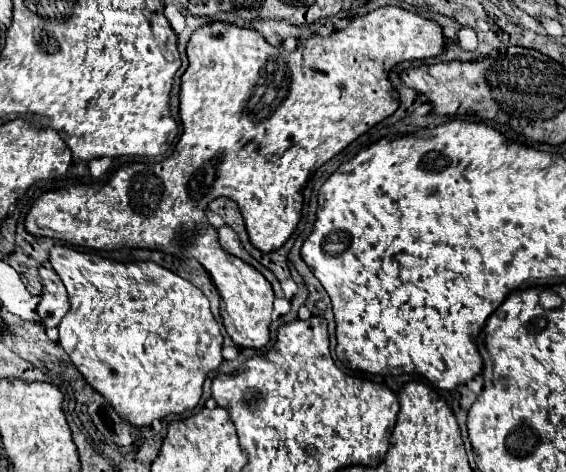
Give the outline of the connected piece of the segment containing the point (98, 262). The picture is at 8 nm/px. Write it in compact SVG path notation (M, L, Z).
M57 244L51 248L51 256L49 256L53 270L61 276L67 292L69 292L69 302L71 302L71 310L65 314L65 318L59 324L59 344L61 348L69 354L71 362L75 364L75 368L83 374L83 378L101 394L105 396L111 406L115 408L115 412L123 418L129 420L133 426L149 426L153 420L161 420L169 414L183 414L185 410L193 410L203 394L203 380L207 378L207 372L215 370L221 362L221 346L223 346L223 336L219 330L219 324L215 322L211 310L209 310L209 300L205 298L205 294L193 286L191 282L183 280L181 276L173 274L171 270L155 264L155 262L117 262L117 260L109 260L103 258L97 252L81 252L73 246L65 246L65 244Z

